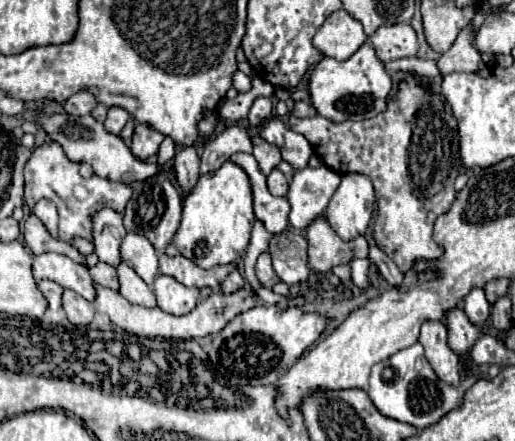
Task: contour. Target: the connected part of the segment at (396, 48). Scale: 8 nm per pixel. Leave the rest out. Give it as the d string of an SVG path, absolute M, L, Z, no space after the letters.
M410 22L380 28L374 36L370 36L370 42L374 44L376 56L382 62L410 58L418 52L416 30L410 26Z

